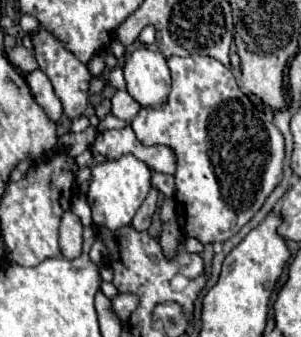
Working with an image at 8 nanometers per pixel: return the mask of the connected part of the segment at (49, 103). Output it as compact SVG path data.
M35 70L27 76L27 84L37 100L37 104L47 112L47 116L53 120L53 122L59 122L59 118L63 116L63 104L61 100L55 96L53 88L51 88L51 82L49 78L41 72L41 70Z

